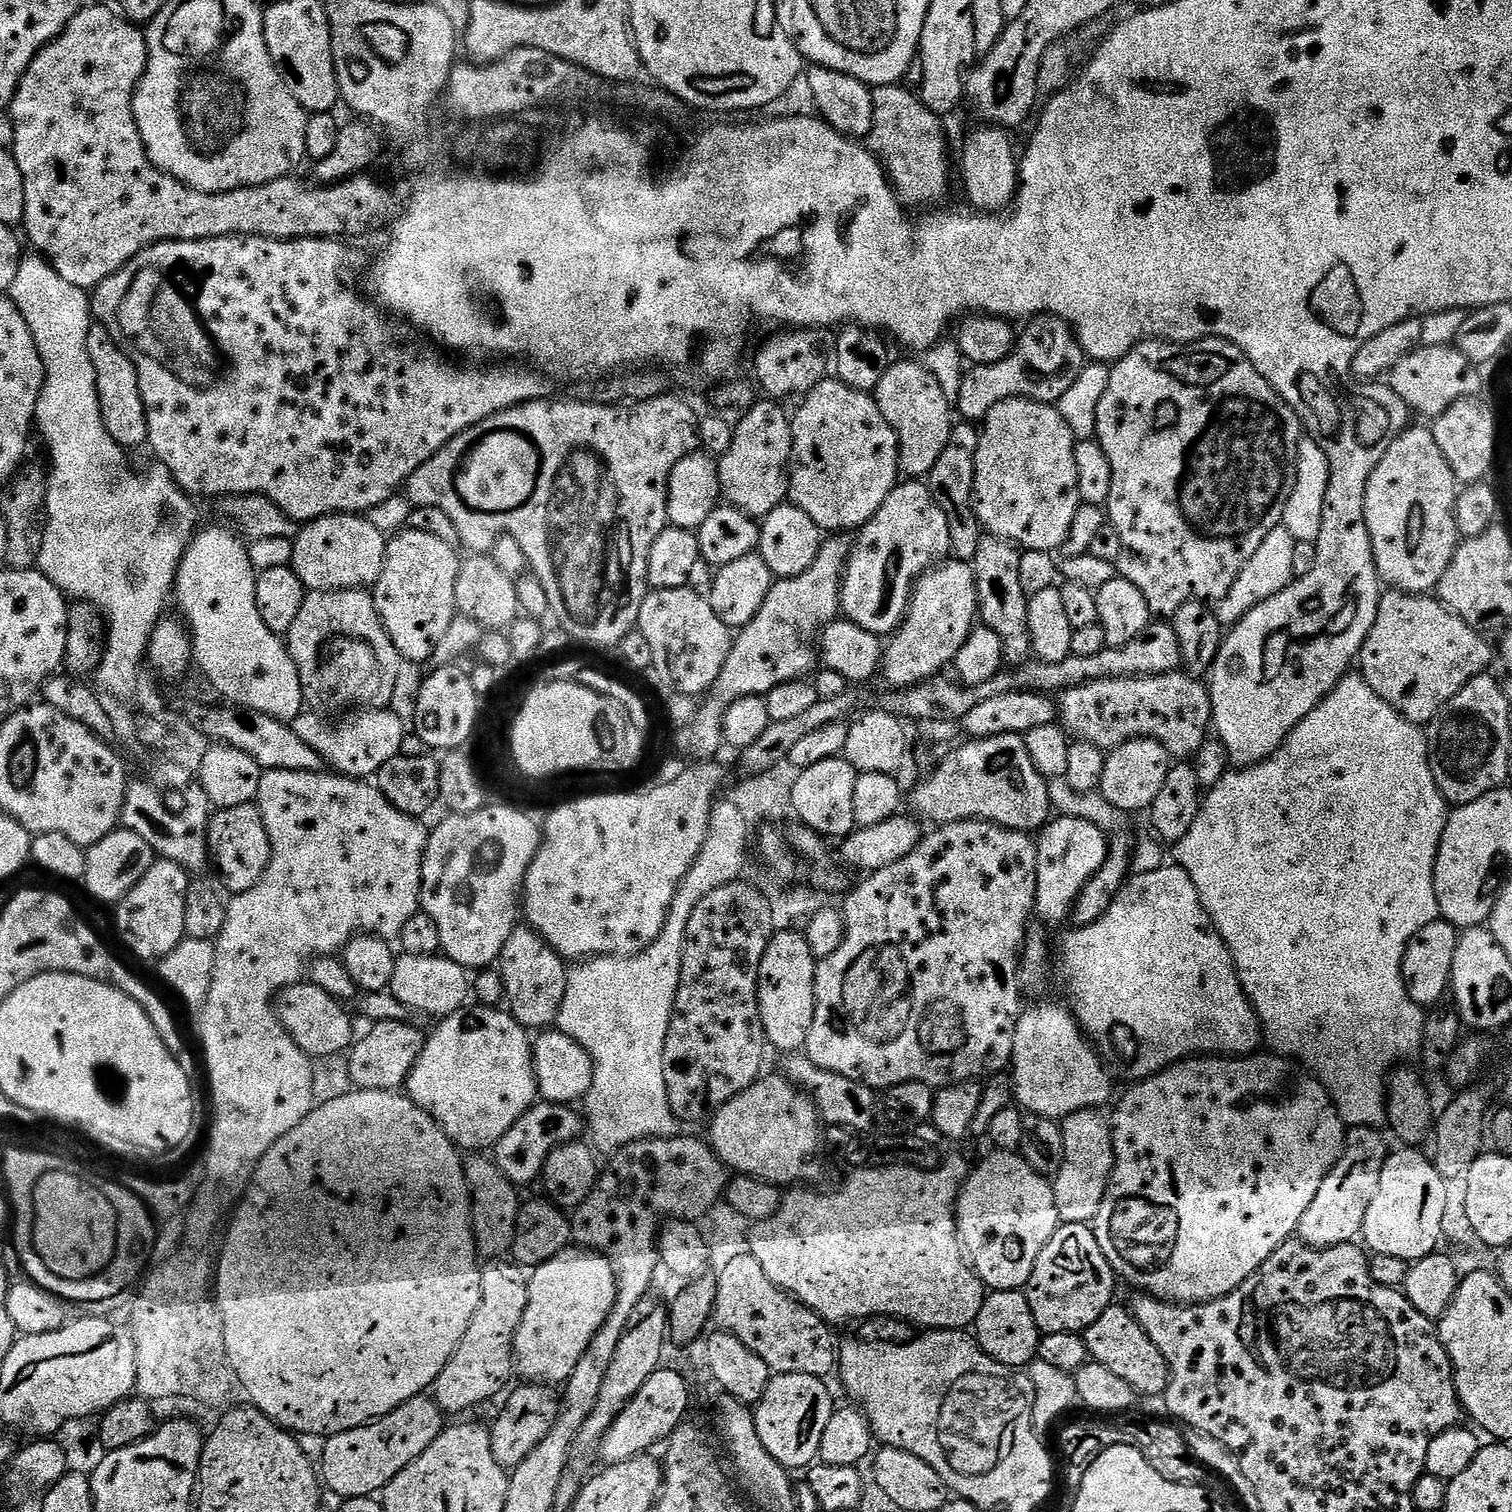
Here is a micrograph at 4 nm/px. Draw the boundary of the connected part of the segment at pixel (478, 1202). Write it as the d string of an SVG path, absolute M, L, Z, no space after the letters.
M472 1158L467 1161L466 1171L468 1174L468 1191L472 1194L472 1234L476 1238L476 1251L479 1253L481 1257L484 1258L504 1258L509 1255L512 1251L512 1243L514 1242L514 1234L516 1233L516 1227L518 1226L518 1214L520 1213L520 1209L522 1207L522 1199L520 1200L520 1196L518 1193L517 1185L509 1182L507 1178L504 1177L500 1172L500 1167L497 1166L495 1162L491 1159L488 1160L476 1160L480 1158Z

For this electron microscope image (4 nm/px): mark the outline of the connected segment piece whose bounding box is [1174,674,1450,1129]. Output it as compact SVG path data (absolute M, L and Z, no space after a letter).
M1349 674L1340 679L1338 686L1334 686L1332 693L1327 696L1317 708L1310 710L1310 714L1306 714L1306 718L1302 718L1302 722L1298 722L1298 726L1294 726L1292 733L1285 738L1280 749L1277 750L1269 760L1264 760L1261 764L1255 764L1249 768L1229 770L1222 778L1222 782L1218 782L1212 788L1207 789L1206 795L1203 797L1200 809L1198 810L1198 818L1194 818L1194 826L1190 826L1190 830L1187 834L1185 834L1182 839L1175 841L1174 844L1174 848L1176 848L1175 863L1179 865L1179 867L1184 868L1186 874L1190 874L1190 882L1194 882L1194 890L1198 890L1198 898L1202 898L1202 906L1206 910L1206 914L1212 919L1212 925L1216 927L1218 934L1222 938L1222 942L1226 942L1226 946L1234 958L1234 966L1236 967L1238 978L1242 982L1242 990L1248 995L1248 1000L1251 1002L1253 1010L1256 1011L1256 1016L1260 1019L1263 1043L1265 1045L1269 1044L1269 1046L1272 1047L1269 1049L1271 1049L1275 1055L1285 1057L1311 1072L1330 1094L1330 1098L1334 1102L1338 1114L1343 1118L1345 1125L1354 1128L1379 1129L1381 1125L1387 1121L1386 1081L1390 1075L1390 1069L1393 1066L1399 1065L1401 1062L1407 1061L1404 1060L1407 1056L1415 1057L1420 1051L1426 1012L1420 1005L1412 1001L1404 985L1404 955L1408 949L1408 943L1414 938L1414 934L1418 934L1418 930L1422 930L1422 926L1430 926L1430 922L1441 919L1438 898L1434 890L1434 866L1436 865L1438 846L1442 842L1442 834L1444 833L1444 827L1446 826L1449 815L1450 805L1438 790L1438 786L1434 782L1434 774L1430 770L1430 762L1428 761L1428 738L1422 731L1421 725L1411 724L1405 716L1401 716L1399 712L1395 712L1394 709L1369 686L1364 680L1363 675Z

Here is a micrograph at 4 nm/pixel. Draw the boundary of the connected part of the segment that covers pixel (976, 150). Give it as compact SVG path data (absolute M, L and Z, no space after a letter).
M983 126L976 128L964 140L964 153L960 156L960 168L964 171L964 188L968 191L968 200L973 209L983 210L988 214L996 214L1007 209L1016 199L1016 190L1020 186L1020 166L1018 148L1012 145L1007 131L999 126Z

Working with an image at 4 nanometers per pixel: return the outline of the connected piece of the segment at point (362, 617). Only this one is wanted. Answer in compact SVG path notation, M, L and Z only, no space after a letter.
M309 591L302 602L302 610L298 610L298 618L294 618L294 626L290 626L290 630L286 633L286 643L288 645L288 652L292 655L294 666L300 675L302 690L304 691L304 703L309 709L315 710L320 714L327 714L326 712L344 712L347 708L352 708L350 710L387 709L392 704L391 700L396 696L396 687L400 684L400 664L402 665L402 658L398 654L394 642L390 642L390 634L384 629L384 623L380 621L375 599L367 591Z

